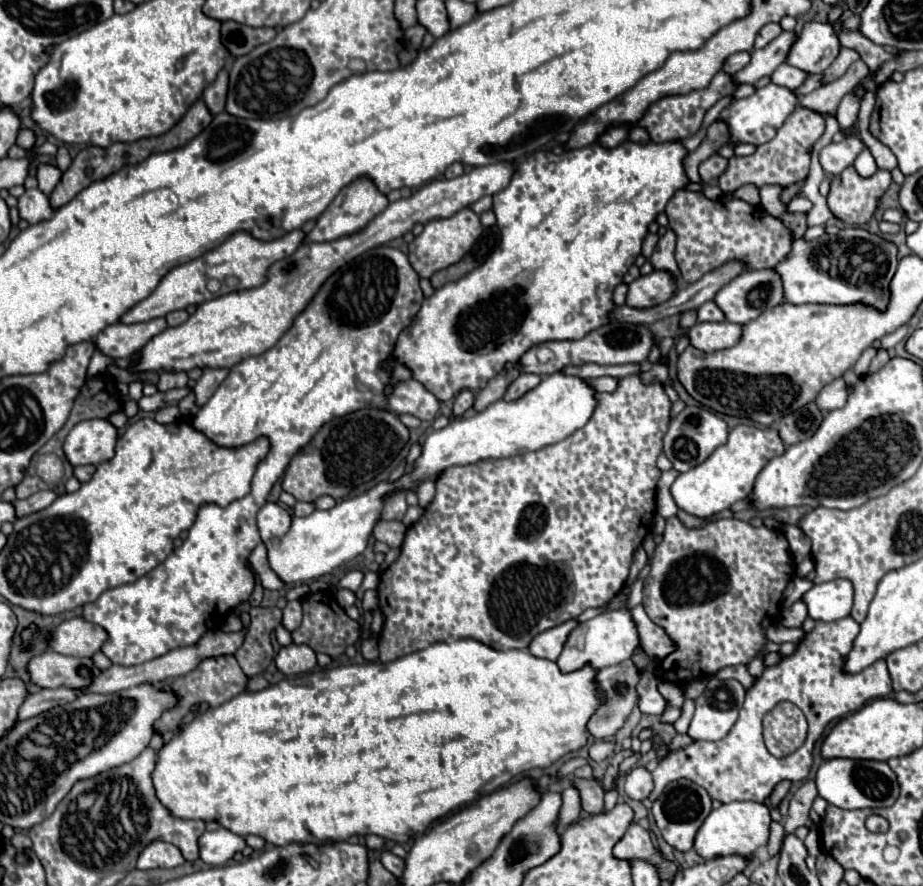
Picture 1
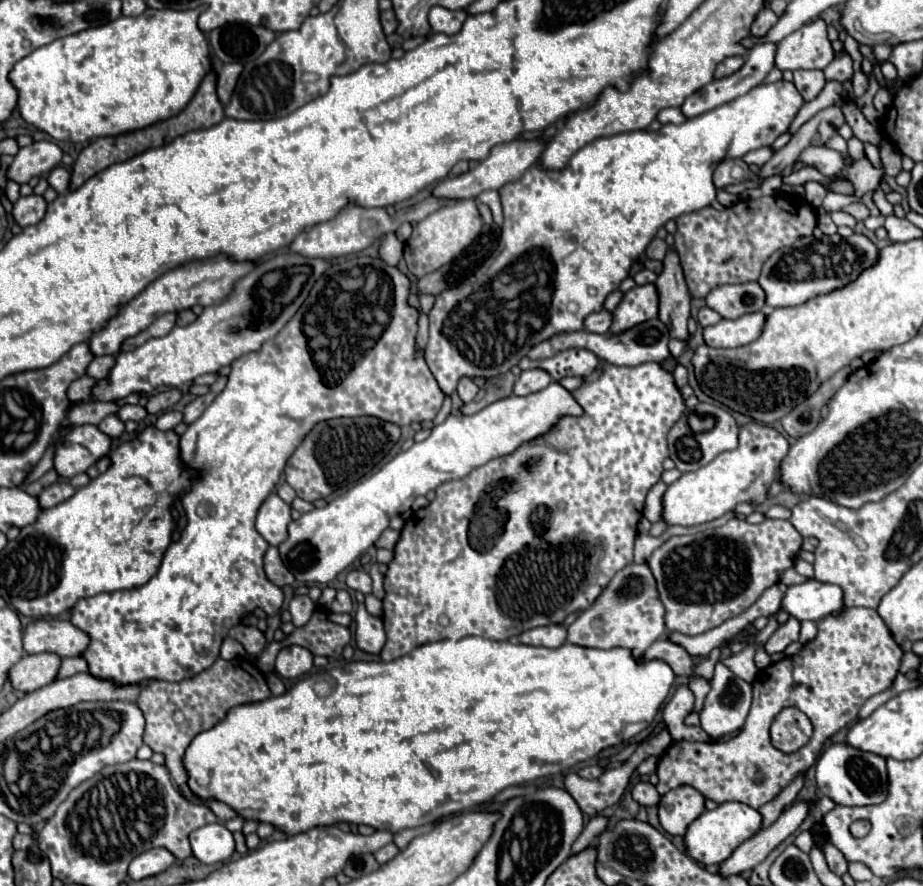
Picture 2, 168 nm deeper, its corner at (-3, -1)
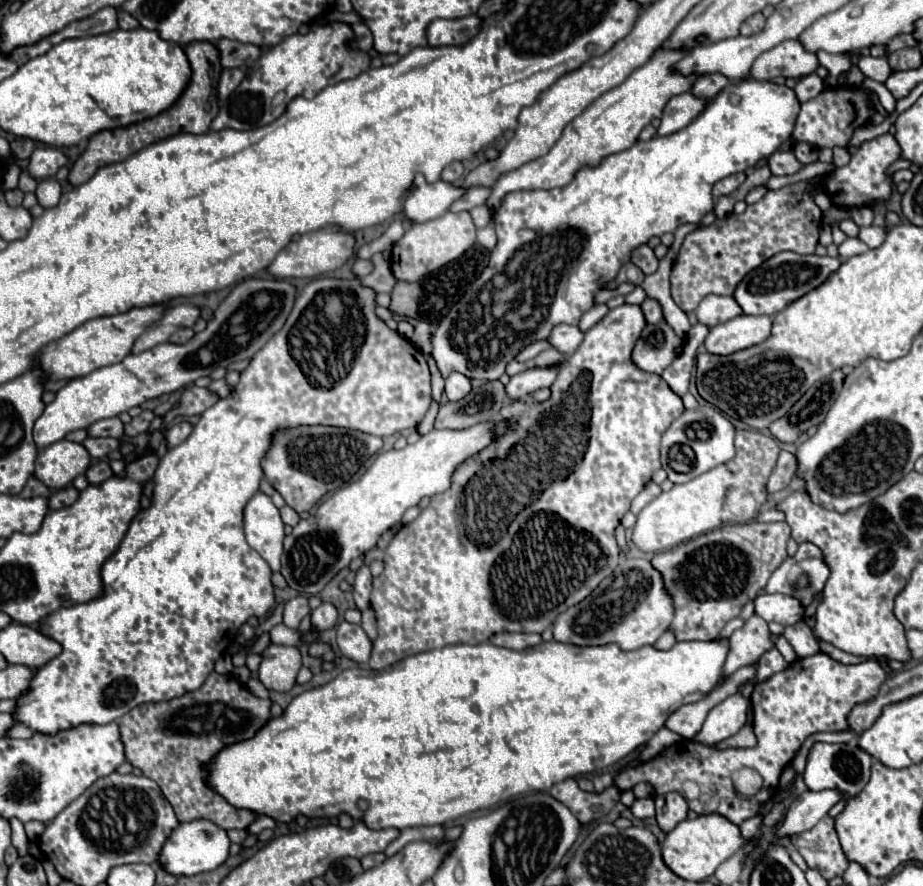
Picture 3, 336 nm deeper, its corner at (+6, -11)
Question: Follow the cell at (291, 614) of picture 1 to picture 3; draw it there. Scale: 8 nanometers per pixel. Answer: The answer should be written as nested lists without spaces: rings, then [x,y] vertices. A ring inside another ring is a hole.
[[[303,595],[299,597],[293,597],[285,603],[285,609],[283,609],[283,623],[289,627],[289,629],[297,629],[301,619],[309,613],[309,605],[307,605],[307,599]]]

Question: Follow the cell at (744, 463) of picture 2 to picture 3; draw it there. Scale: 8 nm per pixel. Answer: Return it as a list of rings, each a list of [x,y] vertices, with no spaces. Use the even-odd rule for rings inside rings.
[[[751,429],[737,431],[735,449],[737,455],[731,461],[717,465],[715,469],[691,479],[689,483],[673,485],[671,491],[653,499],[637,515],[637,523],[633,527],[633,543],[641,551],[659,553],[697,535],[713,531],[725,523],[745,523],[747,513],[749,521],[755,519],[759,507],[763,505],[763,495],[767,499],[765,483],[777,463],[781,449],[771,435],[763,435]]]

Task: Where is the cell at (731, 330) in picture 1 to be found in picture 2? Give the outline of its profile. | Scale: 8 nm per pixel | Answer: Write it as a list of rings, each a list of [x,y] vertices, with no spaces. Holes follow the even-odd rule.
[[[762,311],[742,315],[740,319],[722,319],[704,329],[704,341],[710,347],[742,347],[760,337],[764,321],[766,315]]]

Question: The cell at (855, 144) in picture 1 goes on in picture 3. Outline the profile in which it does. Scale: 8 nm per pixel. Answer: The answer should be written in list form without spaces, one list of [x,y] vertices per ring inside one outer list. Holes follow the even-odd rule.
[[[775,151],[771,157],[769,157],[769,163],[767,163],[773,171],[773,175],[791,175],[791,173],[797,173],[799,169],[803,169],[805,165],[797,161],[797,157],[793,155],[793,151]]]

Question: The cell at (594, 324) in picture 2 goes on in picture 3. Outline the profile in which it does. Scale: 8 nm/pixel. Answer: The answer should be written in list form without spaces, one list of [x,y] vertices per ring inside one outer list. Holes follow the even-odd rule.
[[[557,325],[549,337],[551,345],[563,355],[573,355],[583,341],[583,331],[577,325]]]

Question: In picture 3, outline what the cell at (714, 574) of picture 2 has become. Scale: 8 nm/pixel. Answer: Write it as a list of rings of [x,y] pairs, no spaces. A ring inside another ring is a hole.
[[[747,523],[725,525],[711,533],[685,541],[669,551],[655,553],[651,565],[661,573],[665,593],[671,597],[675,617],[671,631],[677,641],[713,641],[727,621],[735,619],[749,593],[757,593],[769,581],[771,573],[787,559],[787,541],[791,529],[787,523]]]

